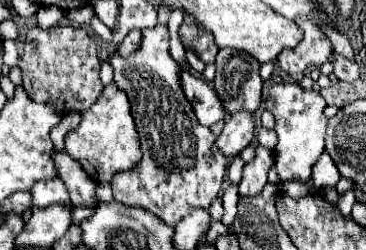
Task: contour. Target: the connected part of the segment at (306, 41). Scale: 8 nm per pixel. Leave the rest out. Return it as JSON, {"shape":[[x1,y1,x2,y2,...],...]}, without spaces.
{"shape":[[299,19,297,25,305,33,303,41,293,49,283,49,277,57,277,61,279,61,279,67,299,83,303,79,307,65,319,67,325,61,329,61,333,47,331,47,329,37,321,29,313,27,309,21]]}

